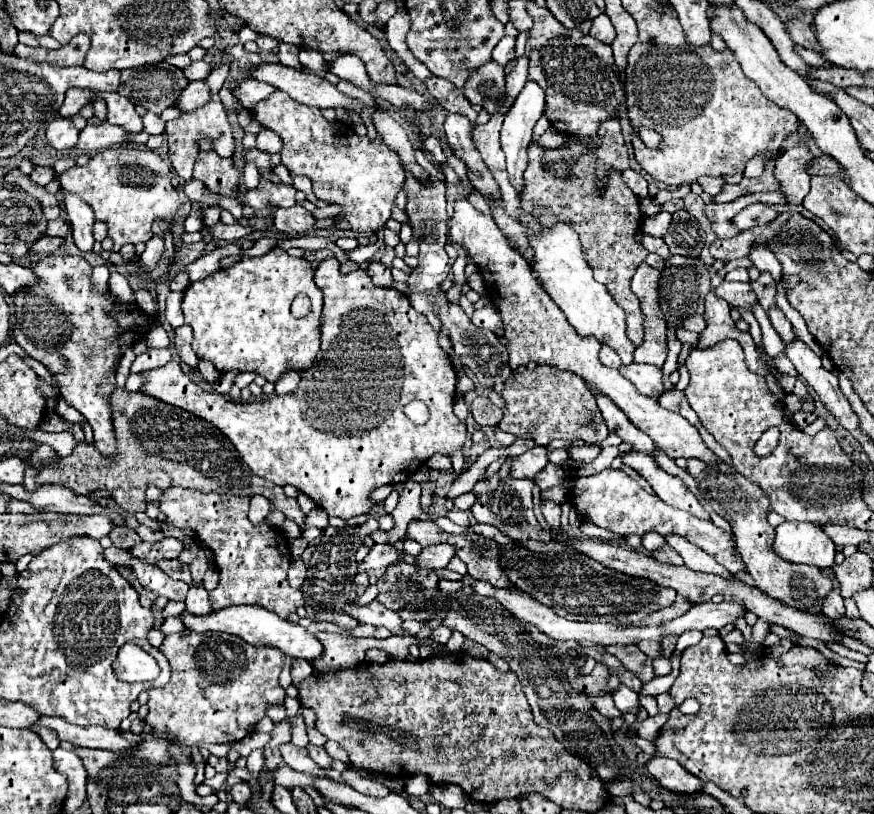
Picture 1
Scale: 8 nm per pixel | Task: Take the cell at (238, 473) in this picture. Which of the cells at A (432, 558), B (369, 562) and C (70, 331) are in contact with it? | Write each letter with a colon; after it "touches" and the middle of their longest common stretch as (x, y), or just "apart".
A: apart
B: apart
C: touches (111, 420)

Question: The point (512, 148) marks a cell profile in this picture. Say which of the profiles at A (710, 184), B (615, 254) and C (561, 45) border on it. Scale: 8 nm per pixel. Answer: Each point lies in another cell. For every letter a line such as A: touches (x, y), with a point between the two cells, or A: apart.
A: apart
B: touches (525, 166)
C: touches (543, 91)

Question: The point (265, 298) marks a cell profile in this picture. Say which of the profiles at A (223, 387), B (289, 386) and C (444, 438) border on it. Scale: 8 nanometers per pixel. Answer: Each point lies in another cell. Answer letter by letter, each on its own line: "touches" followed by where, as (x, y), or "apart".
A: touches (231, 371)
B: touches (286, 374)
C: touches (319, 347)

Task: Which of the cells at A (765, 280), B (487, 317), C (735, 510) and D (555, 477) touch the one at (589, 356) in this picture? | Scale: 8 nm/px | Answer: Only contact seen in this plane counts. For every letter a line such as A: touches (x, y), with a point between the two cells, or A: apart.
A: apart
B: touches (500, 316)
C: touches (703, 460)
D: apart

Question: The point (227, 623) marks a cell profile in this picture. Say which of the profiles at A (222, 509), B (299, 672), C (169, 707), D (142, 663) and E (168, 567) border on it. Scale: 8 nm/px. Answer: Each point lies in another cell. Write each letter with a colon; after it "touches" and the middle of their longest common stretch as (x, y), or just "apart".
A: touches (253, 605)
B: touches (304, 661)
C: touches (239, 637)
D: apart
E: apart

